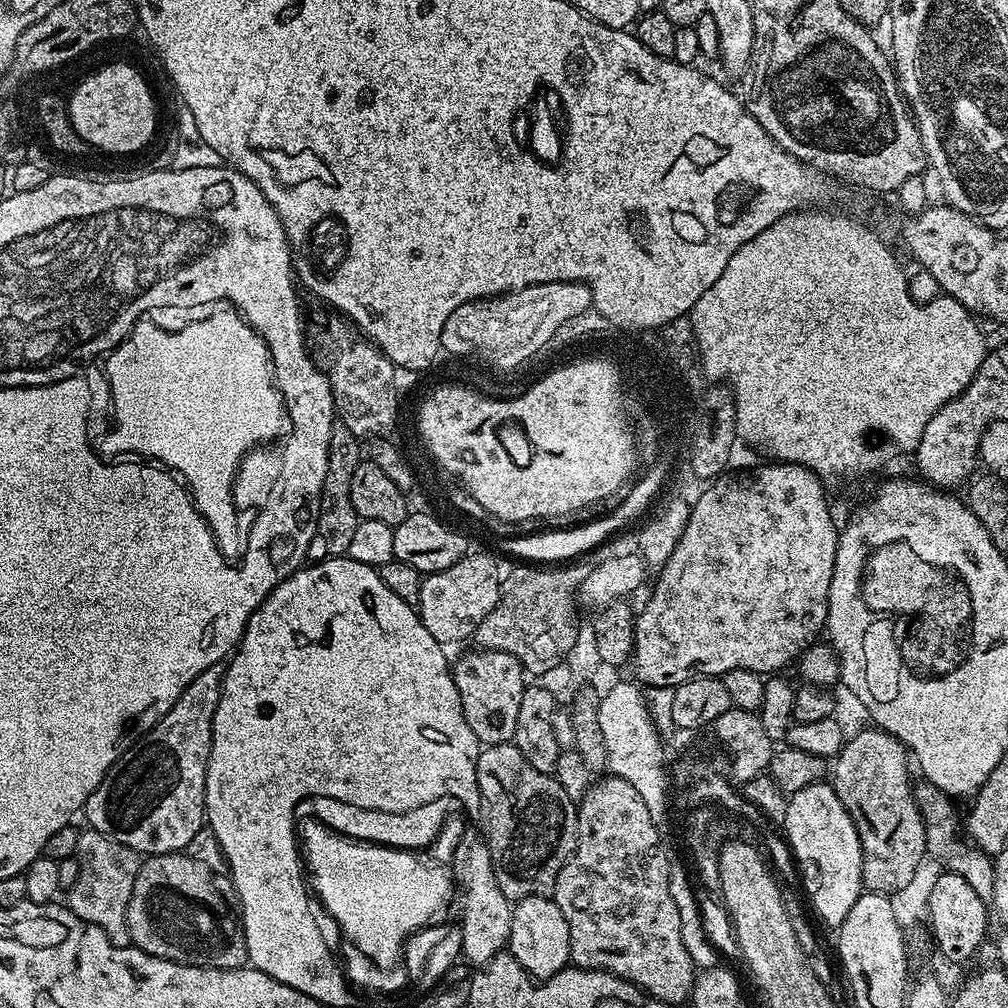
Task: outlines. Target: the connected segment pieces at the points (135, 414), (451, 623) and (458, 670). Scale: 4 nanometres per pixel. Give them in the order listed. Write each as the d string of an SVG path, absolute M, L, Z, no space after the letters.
M227 311L216 312L205 320L196 320L193 324L178 329L177 332L167 332L166 329L151 324L148 318L141 318L133 326L126 339L112 349L111 354L115 360L106 360L106 370L108 370L108 388L112 391L112 412L116 415L116 425L108 436L109 442L112 443L108 452L116 456L120 452L116 444L124 444L125 450L133 452L136 458L155 462L182 478L192 497L192 503L196 505L200 517L208 524L212 536L216 539L218 550L224 555L225 560L236 562L236 552L240 552L240 540L236 540L236 516L232 516L232 500L228 500L228 483L236 480L238 470L236 460L240 458L240 452L244 452L248 444L264 444L264 436L272 436L272 432L276 432L276 423L280 421L280 411L276 408L276 396L272 396L272 384L268 384L268 364L264 364L264 348L260 348L260 340L256 340L256 336L252 336L252 332L244 328L244 324L238 323L238 315L235 311Z
M469 551L454 566L446 570L429 572L420 581L420 603L418 611L422 626L441 646L456 644L459 640L475 637L478 626L500 597L502 571L492 556L484 552Z
M489 648L475 651L466 653L457 664L455 661L452 668L464 717L481 745L509 743L518 722L518 702L522 702L526 673L518 658L514 658L511 652Z

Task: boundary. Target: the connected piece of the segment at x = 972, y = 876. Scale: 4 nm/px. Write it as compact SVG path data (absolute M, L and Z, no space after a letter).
M920 782L914 788L916 794L916 804L920 808L920 813L924 819L924 829L926 830L926 852L932 856L947 871L958 874L974 886L978 898L986 902L991 901L994 890L994 870L992 869L993 857L980 851L975 846L969 846L962 839L962 816L956 813L956 804L948 797L949 793L945 789L934 784Z

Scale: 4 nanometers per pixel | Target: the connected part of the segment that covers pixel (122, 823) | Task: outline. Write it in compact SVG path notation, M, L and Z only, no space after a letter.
M218 663L211 664L206 670L199 672L199 674L184 687L184 693L177 698L172 709L170 709L145 736L141 736L132 747L127 748L126 751L116 759L112 769L104 773L104 781L92 791L90 798L83 806L83 815L88 815L88 822L86 822L88 828L98 830L102 834L106 834L110 838L122 842L122 846L130 846L135 852L141 854L162 856L166 852L180 852L181 850L187 849L190 838L194 838L194 834L198 834L198 830L205 827L206 824L206 813L204 810L206 770L208 769L208 759L210 758L210 750L212 749L212 723L214 722L214 714L218 710L220 691L224 685L224 670L225 665Z

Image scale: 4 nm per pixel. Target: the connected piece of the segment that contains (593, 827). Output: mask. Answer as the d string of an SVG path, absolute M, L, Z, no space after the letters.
M608 774L603 778L597 779L588 793L578 802L576 809L576 848L572 851L572 857L562 866L558 874L558 882L551 892L551 899L555 900L558 910L562 910L562 918L566 918L566 926L570 926L570 954L571 963L578 968L594 968L602 972L613 972L615 976L621 976L624 980L635 984L642 992L666 1002L669 1006L676 1006L689 999L692 994L692 987L696 985L698 969L693 964L690 954L686 954L684 943L682 942L682 930L680 929L680 919L678 918L678 906L674 906L674 898L670 894L670 882L668 881L668 869L670 859L668 852L664 849L664 844L660 841L658 822L650 818L650 810L646 810L646 802L638 798L638 790L630 786L622 778Z

